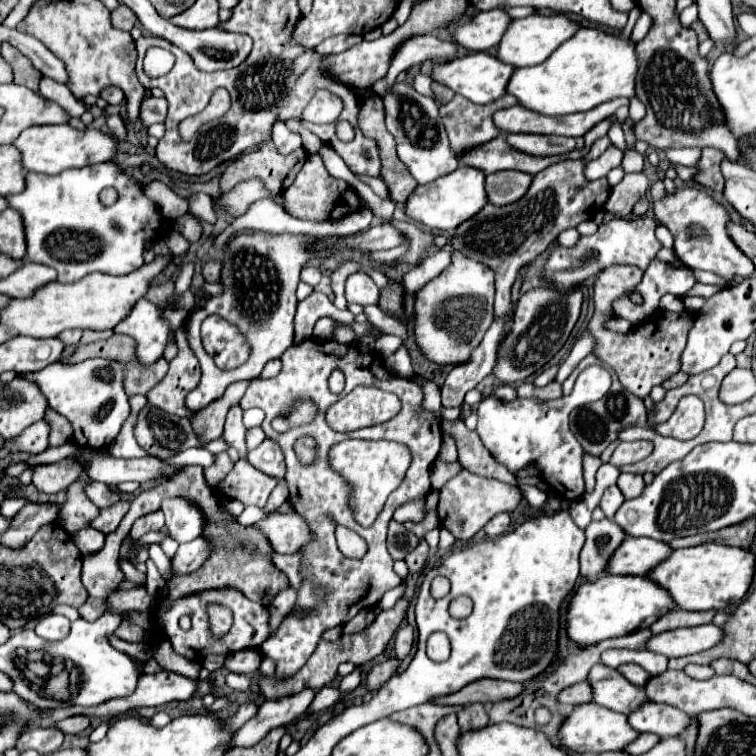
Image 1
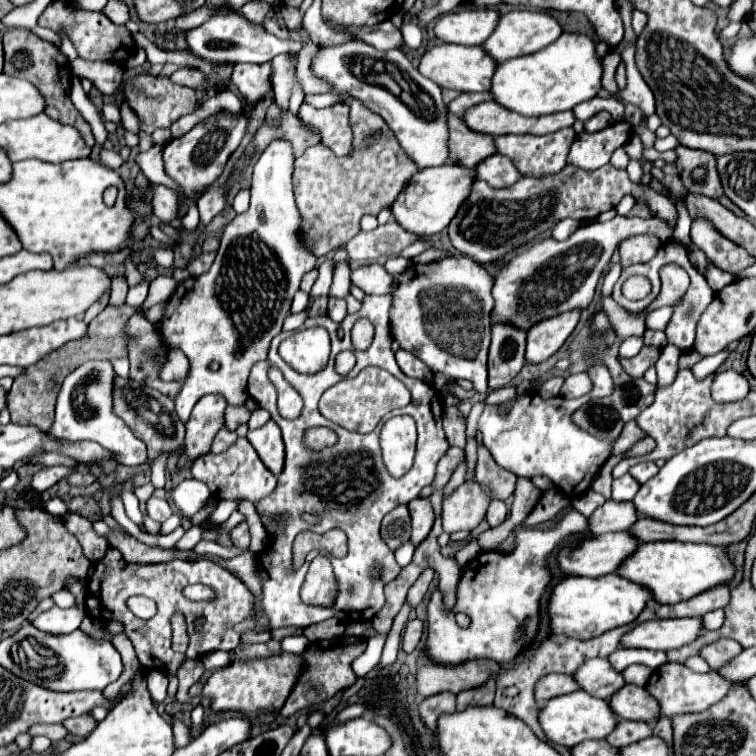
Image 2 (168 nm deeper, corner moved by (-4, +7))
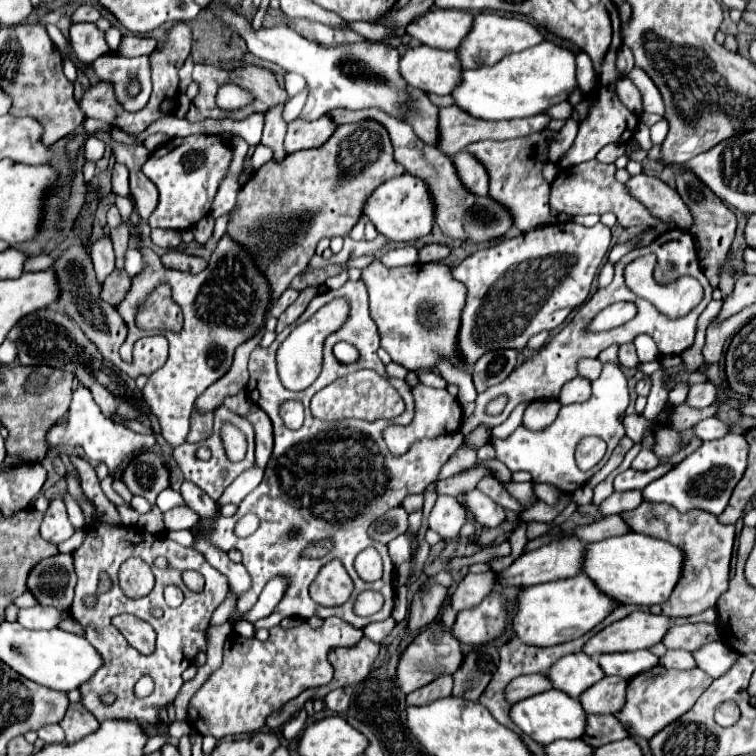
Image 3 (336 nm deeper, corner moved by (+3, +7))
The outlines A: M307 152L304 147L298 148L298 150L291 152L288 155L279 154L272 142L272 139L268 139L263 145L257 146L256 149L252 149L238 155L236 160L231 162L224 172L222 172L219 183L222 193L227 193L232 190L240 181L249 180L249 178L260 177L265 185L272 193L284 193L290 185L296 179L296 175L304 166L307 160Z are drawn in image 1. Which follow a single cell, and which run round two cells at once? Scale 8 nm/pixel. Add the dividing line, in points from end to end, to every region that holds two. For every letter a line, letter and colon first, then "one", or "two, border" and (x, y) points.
A: one

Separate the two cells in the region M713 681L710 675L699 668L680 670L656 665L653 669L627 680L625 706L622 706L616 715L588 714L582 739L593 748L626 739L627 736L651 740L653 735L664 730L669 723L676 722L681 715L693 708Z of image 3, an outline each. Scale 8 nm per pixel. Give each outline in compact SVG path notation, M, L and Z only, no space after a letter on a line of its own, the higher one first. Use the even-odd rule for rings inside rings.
M656 665L653 669L627 680L625 706L622 706L615 717L625 726L630 736L651 740L653 735L664 730L669 723L676 722L681 715L693 708L713 681L710 675L699 668L680 670Z
M588 714L586 716L586 728L582 739L593 748L626 739L627 736L630 736L629 732L618 722L615 715Z

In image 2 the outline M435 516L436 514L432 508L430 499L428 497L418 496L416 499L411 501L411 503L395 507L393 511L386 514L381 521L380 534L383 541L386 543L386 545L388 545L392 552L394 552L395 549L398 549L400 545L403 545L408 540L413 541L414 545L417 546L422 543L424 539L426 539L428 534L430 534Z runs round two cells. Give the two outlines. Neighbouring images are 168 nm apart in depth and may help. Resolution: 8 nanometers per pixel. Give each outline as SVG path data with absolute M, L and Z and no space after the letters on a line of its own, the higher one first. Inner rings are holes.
M418 496L407 506L411 519L411 541L417 546L430 534L436 514L428 497Z
M407 505L395 507L382 518L380 534L392 552L411 540L411 519Z

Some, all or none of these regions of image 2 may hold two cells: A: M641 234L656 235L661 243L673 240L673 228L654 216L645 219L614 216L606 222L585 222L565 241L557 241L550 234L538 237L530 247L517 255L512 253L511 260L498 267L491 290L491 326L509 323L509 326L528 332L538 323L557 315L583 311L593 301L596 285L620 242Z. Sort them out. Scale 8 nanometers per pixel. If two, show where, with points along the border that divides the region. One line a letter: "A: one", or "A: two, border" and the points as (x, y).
A: one

